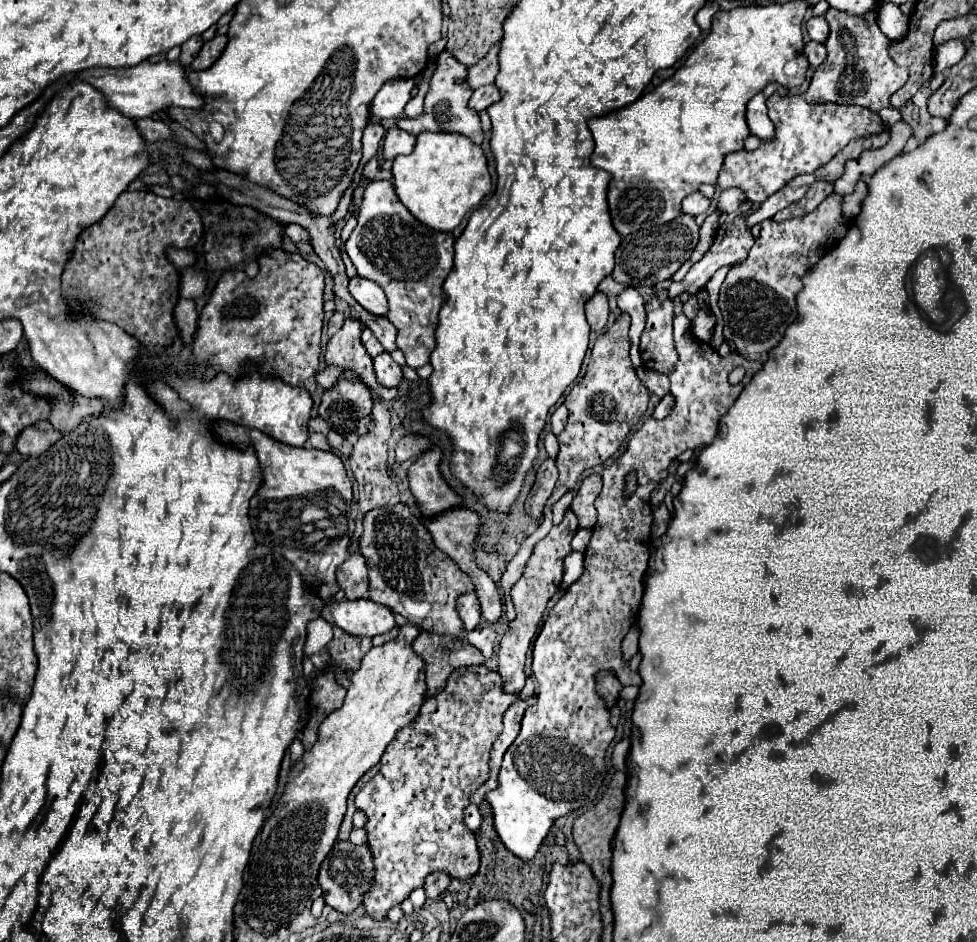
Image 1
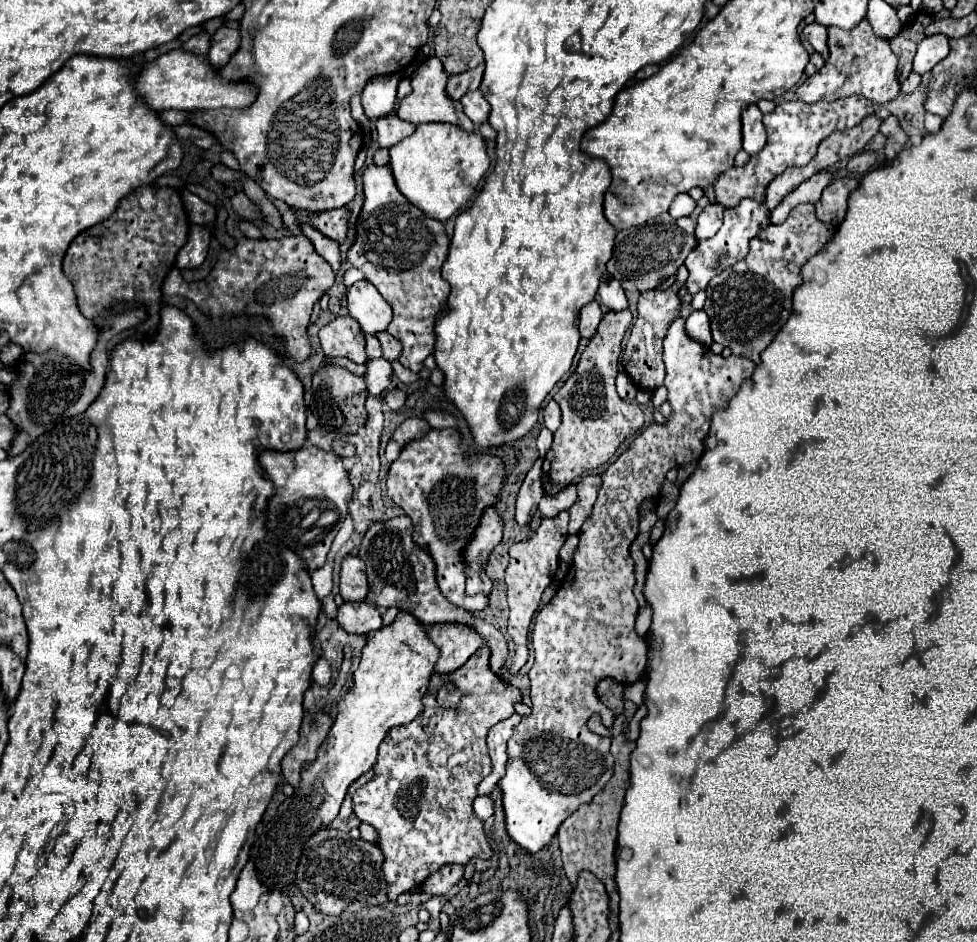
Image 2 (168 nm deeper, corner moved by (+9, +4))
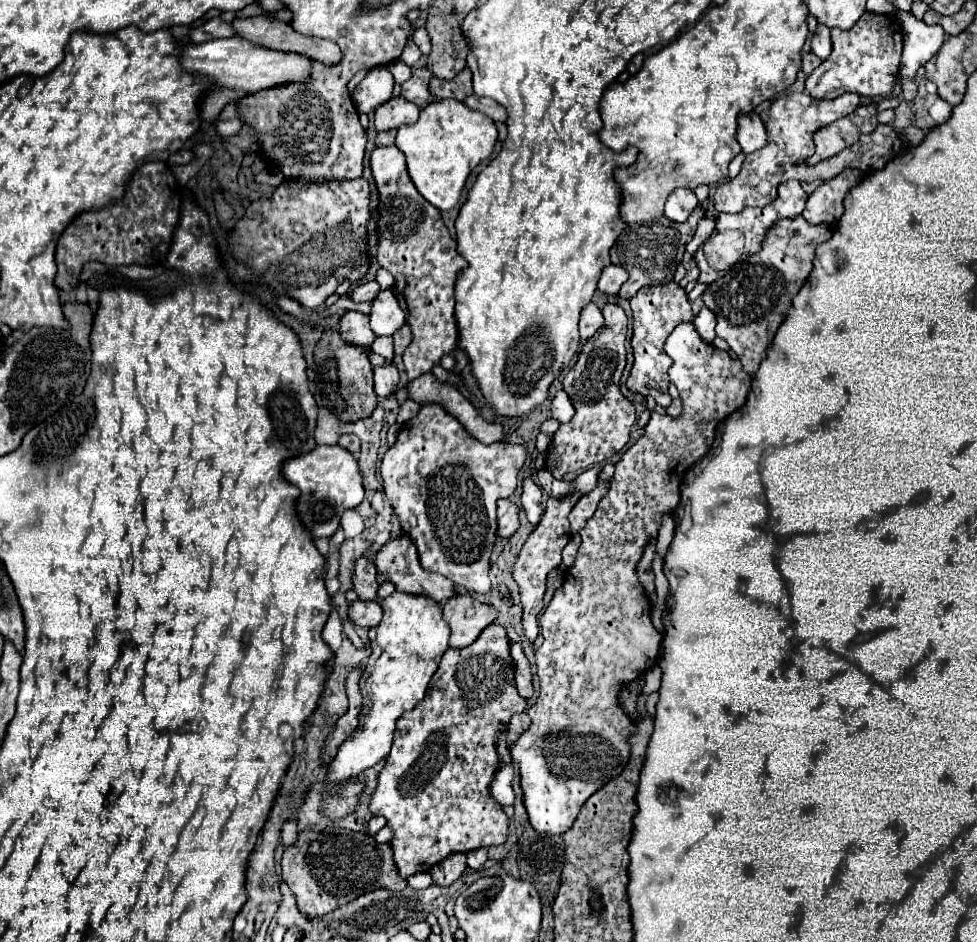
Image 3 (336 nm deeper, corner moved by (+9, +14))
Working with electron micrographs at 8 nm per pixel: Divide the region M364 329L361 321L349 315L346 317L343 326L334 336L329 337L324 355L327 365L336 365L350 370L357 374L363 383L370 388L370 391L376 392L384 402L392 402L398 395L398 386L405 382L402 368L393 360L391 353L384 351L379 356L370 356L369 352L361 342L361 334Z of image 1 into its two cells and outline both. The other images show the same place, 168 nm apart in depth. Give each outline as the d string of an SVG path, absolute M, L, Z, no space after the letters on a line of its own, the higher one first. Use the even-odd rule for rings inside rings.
M349 315L334 336L329 337L324 355L327 365L336 365L357 374L363 383L376 392L384 402L392 402L398 395L398 387L384 388L374 372L374 357L369 355L361 342L364 329L361 321Z
M384 351L379 356L374 356L374 372L381 386L384 388L398 387L405 382L402 368L393 360L391 353Z

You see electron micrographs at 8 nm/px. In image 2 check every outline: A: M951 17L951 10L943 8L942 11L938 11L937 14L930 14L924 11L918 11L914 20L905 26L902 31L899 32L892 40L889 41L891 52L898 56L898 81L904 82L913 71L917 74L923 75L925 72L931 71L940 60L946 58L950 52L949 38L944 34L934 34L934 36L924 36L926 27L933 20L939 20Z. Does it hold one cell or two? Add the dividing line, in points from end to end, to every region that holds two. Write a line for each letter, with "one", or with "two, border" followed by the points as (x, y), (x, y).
A: two, border (924, 36), (916, 46), (912, 59), (913, 70)

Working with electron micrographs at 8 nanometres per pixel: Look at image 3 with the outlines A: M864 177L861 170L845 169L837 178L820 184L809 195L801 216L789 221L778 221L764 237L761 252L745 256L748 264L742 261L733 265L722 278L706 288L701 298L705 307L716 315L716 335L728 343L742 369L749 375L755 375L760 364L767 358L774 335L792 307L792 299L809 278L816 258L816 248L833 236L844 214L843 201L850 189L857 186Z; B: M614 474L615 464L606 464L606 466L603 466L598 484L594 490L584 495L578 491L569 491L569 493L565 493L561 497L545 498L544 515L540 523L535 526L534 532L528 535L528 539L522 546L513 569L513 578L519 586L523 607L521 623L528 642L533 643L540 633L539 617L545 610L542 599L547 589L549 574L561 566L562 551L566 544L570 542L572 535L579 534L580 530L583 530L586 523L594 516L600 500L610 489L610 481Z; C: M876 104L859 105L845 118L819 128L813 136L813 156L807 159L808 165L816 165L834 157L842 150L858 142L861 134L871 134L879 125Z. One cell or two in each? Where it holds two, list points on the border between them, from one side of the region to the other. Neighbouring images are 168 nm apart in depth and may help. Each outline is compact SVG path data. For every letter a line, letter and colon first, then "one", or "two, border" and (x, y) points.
A: two, border (801, 215), (810, 224), (827, 222), (834, 227)
B: two, border (582, 495), (567, 516), (570, 530), (573, 533)
C: one

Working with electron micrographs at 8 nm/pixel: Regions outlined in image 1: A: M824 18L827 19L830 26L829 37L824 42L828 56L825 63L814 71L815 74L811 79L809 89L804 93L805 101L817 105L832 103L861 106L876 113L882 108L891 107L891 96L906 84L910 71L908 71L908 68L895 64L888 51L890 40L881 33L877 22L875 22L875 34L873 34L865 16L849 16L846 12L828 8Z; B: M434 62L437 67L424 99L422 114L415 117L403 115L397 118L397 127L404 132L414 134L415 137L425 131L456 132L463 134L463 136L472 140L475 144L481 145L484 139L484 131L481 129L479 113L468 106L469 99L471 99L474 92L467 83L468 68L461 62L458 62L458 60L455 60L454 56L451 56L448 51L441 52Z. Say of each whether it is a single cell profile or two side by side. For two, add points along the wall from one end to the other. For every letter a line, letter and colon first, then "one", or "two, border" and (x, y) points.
A: one
B: one

